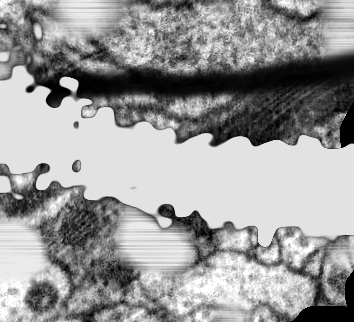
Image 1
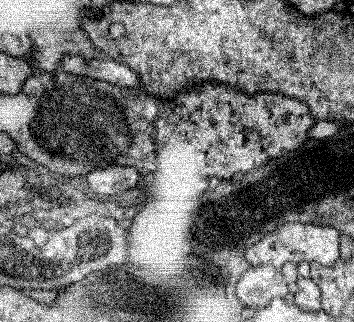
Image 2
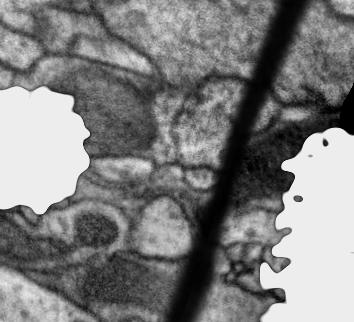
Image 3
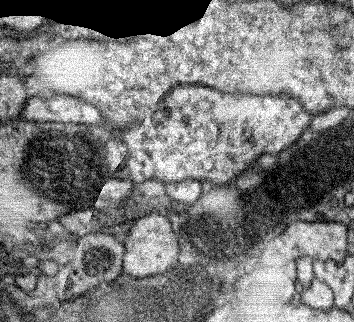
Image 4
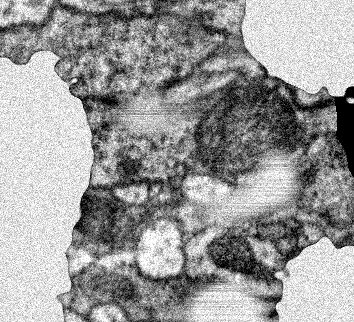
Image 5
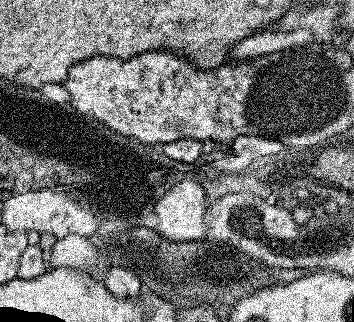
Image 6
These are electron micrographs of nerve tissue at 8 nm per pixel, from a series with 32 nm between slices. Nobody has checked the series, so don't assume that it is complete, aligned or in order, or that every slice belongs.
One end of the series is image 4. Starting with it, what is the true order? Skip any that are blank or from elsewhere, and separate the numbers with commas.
4, 3, 2, 6, 1, 5

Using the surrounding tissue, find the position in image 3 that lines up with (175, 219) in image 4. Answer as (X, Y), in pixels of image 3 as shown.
(187, 205)

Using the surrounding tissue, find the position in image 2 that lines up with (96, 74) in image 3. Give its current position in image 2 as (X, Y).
(79, 88)

